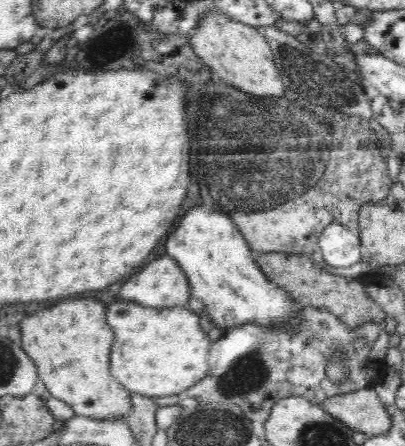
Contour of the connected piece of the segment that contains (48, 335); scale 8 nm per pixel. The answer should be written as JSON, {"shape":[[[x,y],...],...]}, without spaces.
{"shape":[[[85,298],[83,302],[59,302],[47,310],[39,310],[33,316],[25,318],[21,322],[22,349],[34,360],[38,368],[41,382],[45,384],[51,397],[58,398],[71,405],[77,416],[91,416],[97,419],[112,419],[131,412],[131,392],[115,380],[110,373],[110,356],[112,341],[114,340],[113,329],[106,321],[105,304],[97,302],[93,298]]]}

